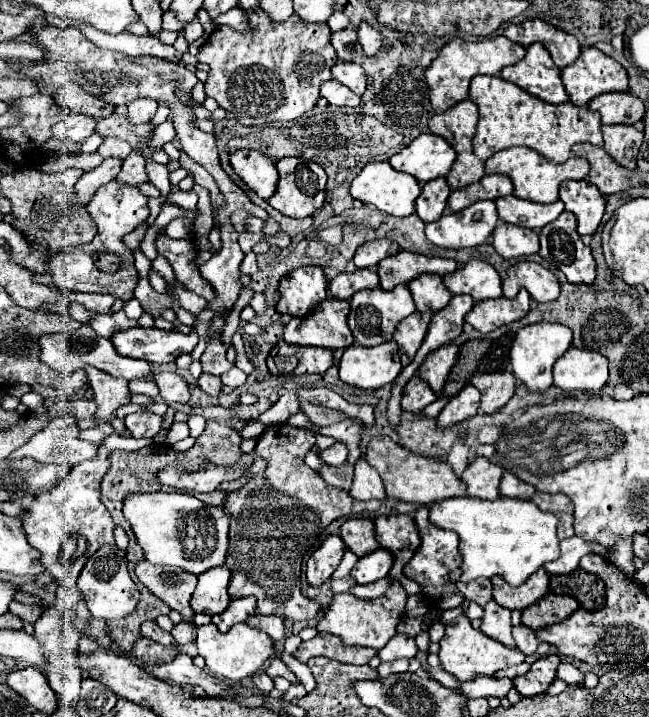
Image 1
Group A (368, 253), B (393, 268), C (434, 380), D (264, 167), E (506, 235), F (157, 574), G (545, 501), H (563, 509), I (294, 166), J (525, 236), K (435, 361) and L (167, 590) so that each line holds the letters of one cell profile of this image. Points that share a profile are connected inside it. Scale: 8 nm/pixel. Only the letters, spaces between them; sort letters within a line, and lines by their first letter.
A
B
C K
D
E J
F L
G H
I

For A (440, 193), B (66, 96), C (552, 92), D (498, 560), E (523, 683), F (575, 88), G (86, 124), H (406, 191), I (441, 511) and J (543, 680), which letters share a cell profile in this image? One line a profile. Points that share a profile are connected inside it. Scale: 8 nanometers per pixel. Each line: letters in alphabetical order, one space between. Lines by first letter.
A
B
C
D I
E J
F
G
H

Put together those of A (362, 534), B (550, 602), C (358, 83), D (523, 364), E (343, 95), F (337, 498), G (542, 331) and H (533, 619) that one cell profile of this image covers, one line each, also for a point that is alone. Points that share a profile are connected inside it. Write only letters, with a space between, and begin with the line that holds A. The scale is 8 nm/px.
A
B H
C
D G
E
F

